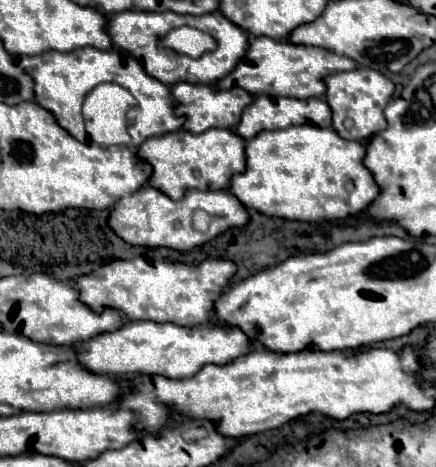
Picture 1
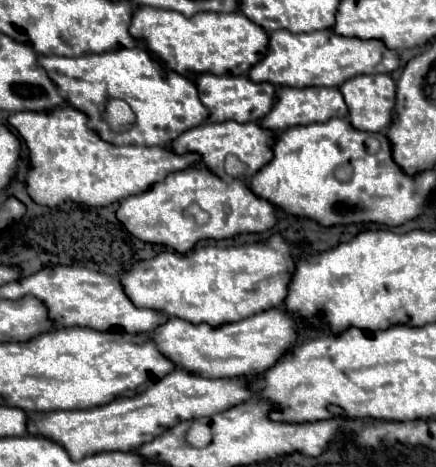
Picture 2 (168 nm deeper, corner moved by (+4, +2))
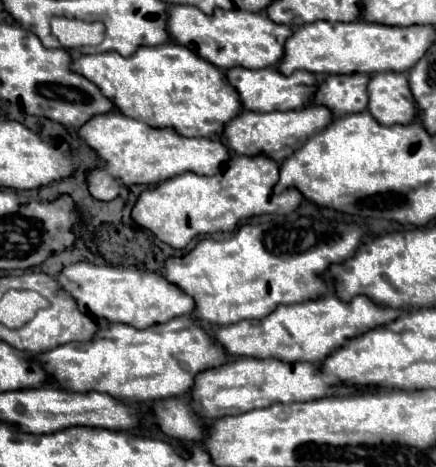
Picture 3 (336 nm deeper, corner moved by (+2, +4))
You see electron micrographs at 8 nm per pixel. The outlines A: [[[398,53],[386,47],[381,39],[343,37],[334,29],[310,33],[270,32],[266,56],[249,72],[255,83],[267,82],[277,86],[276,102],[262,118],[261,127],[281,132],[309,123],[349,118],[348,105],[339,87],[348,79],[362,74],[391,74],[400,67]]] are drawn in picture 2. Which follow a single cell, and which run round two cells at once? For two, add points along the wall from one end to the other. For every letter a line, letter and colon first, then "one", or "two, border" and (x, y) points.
A: two, border (277, 88), (279, 86), (301, 87), (313, 85), (336, 86), (338, 88)

